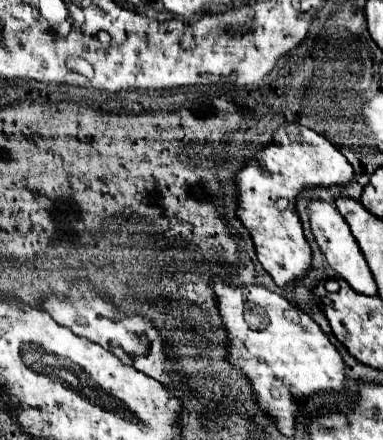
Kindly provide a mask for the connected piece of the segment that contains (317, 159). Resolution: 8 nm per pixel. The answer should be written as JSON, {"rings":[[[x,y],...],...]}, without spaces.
{"rings":[[[279,127],[273,145],[265,147],[265,151],[261,151],[255,161],[249,161],[239,171],[239,175],[235,177],[239,185],[237,217],[249,229],[257,249],[257,259],[263,265],[263,269],[273,277],[277,287],[291,293],[295,281],[301,281],[309,275],[313,251],[303,235],[303,225],[297,211],[293,207],[277,211],[275,201],[287,199],[295,203],[301,191],[305,189],[349,185],[353,179],[355,171],[347,163],[345,155],[337,151],[323,135],[307,127],[301,127],[301,139],[291,139],[283,131],[283,127]]]}

